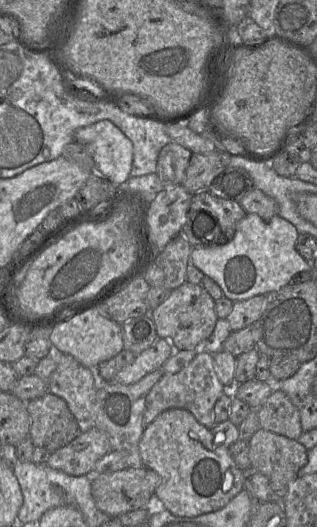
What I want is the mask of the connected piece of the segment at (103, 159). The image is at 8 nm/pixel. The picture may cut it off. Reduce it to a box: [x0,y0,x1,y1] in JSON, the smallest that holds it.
[74,120,133,187]

